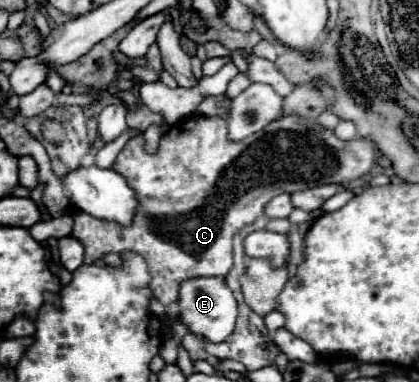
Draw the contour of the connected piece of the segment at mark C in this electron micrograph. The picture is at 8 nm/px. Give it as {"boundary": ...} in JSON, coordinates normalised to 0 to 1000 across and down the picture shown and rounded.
{"boundary":[[[465,301],[446,317],[408,327],[403,343],[384,353],[379,385],[370,401],[351,401],[341,385],[341,348],[313,359],[289,401],[279,406],[265,442],[294,458],[308,490],[332,521],[332,542],[317,563],[313,589],[294,594],[274,579],[241,579],[222,563],[208,563],[189,547],[169,552],[174,605],[169,615],[203,647],[203,688],[232,683],[246,662],[274,662],[294,652],[332,657],[356,694],[365,741],[360,757],[370,777],[389,793],[418,793],[427,777],[427,741],[437,730],[461,730],[475,720],[537,725],[556,694],[556,615],[580,599],[589,584],[604,584],[623,558],[632,531],[666,505],[704,505],[742,495],[776,479],[823,484],[842,469],[866,463],[905,406],[876,364],[809,369],[795,343],[771,338],[752,312],[723,306],[671,306],[656,322],[642,322],[632,343],[604,348],[570,374],[551,374],[537,359],[537,312],[532,306],[489,306]]]}

